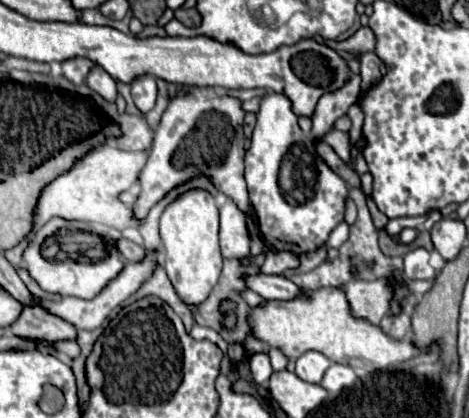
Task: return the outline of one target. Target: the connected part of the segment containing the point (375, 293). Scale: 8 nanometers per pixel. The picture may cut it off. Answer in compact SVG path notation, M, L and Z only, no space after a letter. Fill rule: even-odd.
M394 277L376 279L376 281L350 281L342 287L350 305L354 307L356 317L364 317L378 325L378 321L388 313L394 299Z

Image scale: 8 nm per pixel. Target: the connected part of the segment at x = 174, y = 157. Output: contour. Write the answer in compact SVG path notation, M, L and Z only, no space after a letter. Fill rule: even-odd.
M184 85L184 93L180 97L170 99L170 105L166 107L160 125L156 127L154 143L150 157L146 161L146 167L140 173L140 185L142 193L138 201L132 205L136 217L144 217L152 205L156 205L160 199L168 195L174 187L180 187L194 179L196 175L206 175L220 193L230 197L242 213L246 213L246 219L250 221L250 201L248 201L248 191L246 191L246 181L244 181L244 133L242 133L242 121L244 121L244 109L242 101L230 95L224 95L222 91L214 87L196 87L196 85Z

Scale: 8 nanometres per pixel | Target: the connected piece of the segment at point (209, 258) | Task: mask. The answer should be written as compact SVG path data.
M194 189L170 203L160 219L160 237L164 267L174 291L186 305L202 305L212 287L218 283L222 271L222 255L218 247L218 207L212 195L202 189Z

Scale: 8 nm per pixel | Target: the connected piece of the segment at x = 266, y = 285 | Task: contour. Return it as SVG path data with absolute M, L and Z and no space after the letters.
M258 273L254 277L246 277L246 283L248 283L248 289L256 291L258 295L270 301L290 301L302 295L302 289L282 275L260 275Z

